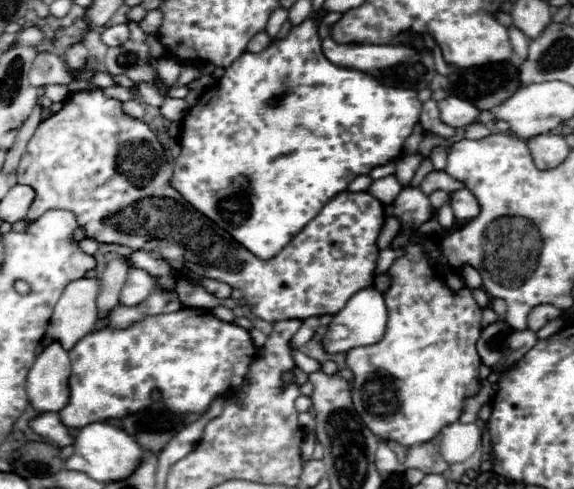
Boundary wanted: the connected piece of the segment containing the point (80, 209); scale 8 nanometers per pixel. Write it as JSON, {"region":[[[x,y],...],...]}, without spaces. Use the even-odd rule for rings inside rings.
{"region":[[[90,89],[70,93],[60,111],[40,121],[36,133],[26,145],[26,153],[20,159],[16,179],[20,185],[28,185],[36,191],[26,221],[38,219],[48,209],[74,211],[80,227],[94,241],[144,249],[182,265],[196,275],[242,289],[252,313],[270,323],[282,319],[308,319],[312,315],[320,317],[324,313],[334,315],[356,291],[372,285],[378,257],[376,237],[384,223],[384,205],[370,193],[338,193],[274,259],[260,261],[238,245],[224,229],[220,229],[216,223],[212,225],[202,213],[182,199],[182,195],[170,185],[172,171],[174,169],[164,155],[164,147],[148,123],[124,113],[122,101],[108,97],[102,89]]]}

